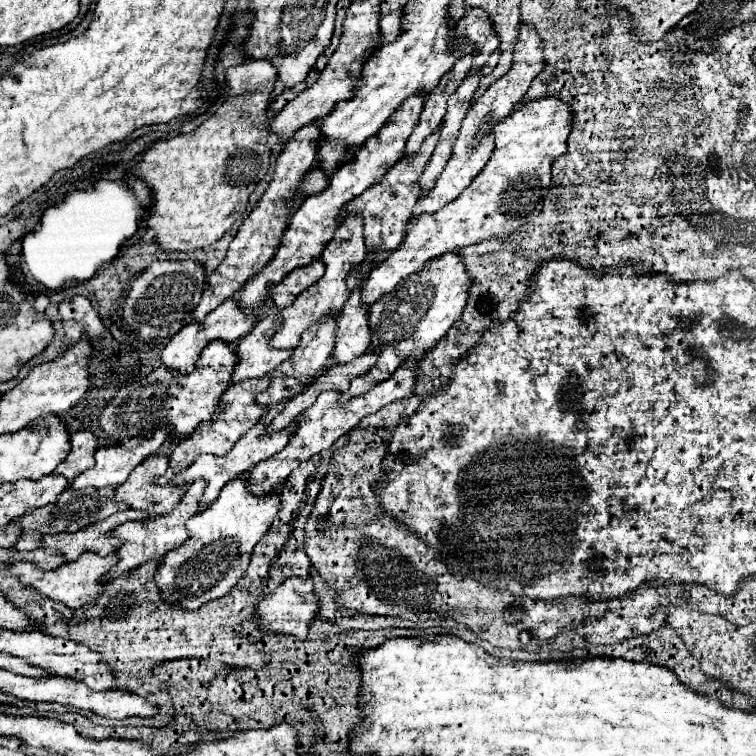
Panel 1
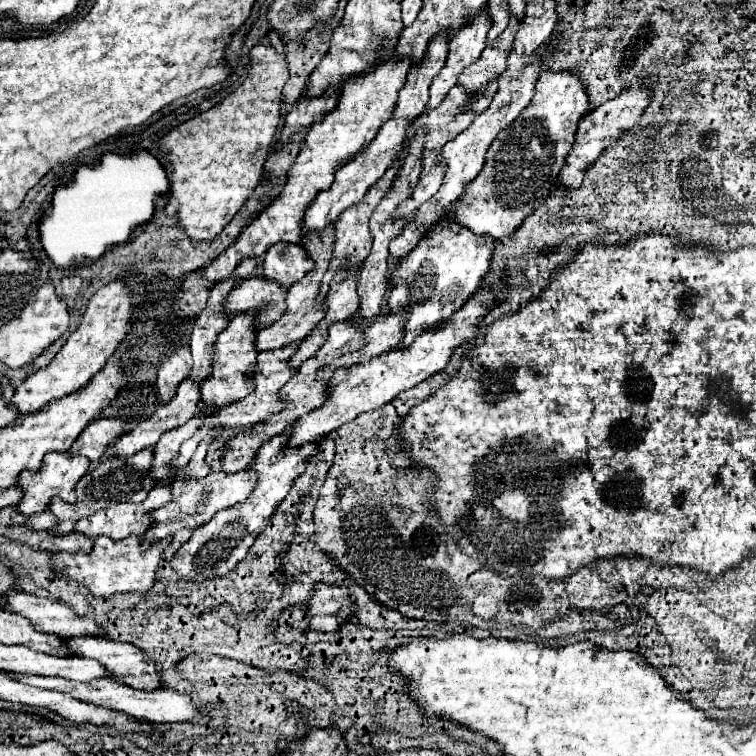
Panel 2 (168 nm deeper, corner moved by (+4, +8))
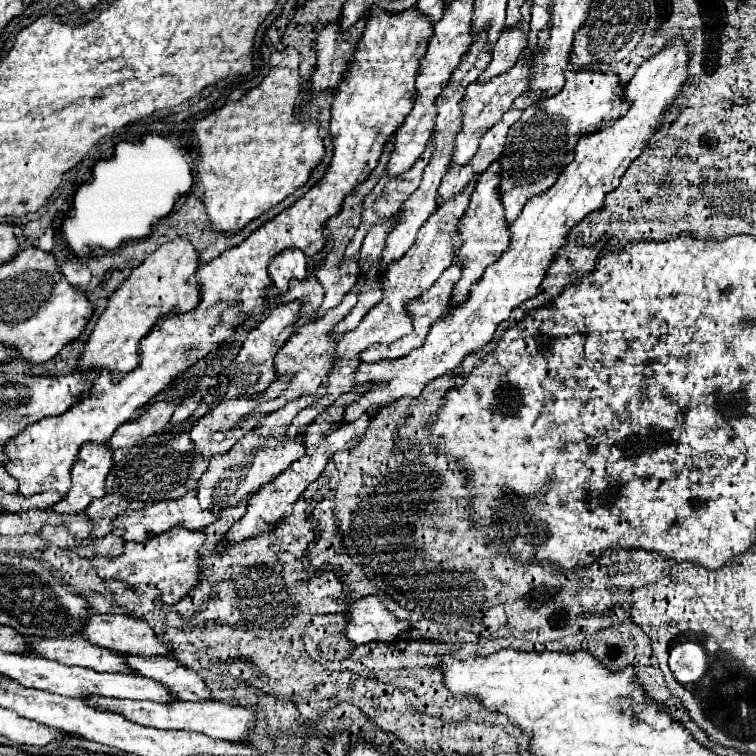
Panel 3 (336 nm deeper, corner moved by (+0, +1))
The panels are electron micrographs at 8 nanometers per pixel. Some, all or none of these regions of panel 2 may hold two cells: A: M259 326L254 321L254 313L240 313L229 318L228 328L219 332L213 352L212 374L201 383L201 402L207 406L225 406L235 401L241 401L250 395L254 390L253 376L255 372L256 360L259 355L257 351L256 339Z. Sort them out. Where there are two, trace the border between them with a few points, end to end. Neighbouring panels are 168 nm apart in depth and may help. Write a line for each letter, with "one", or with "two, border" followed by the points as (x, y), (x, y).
A: one

